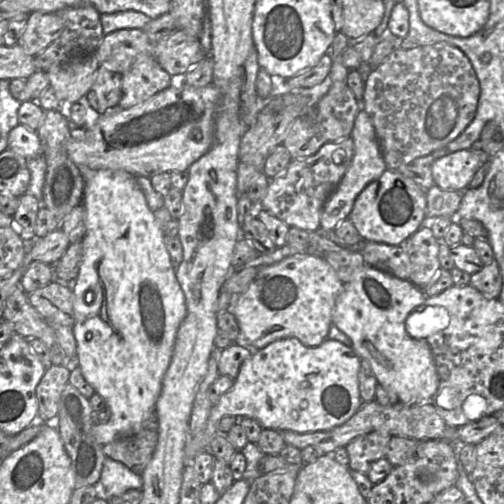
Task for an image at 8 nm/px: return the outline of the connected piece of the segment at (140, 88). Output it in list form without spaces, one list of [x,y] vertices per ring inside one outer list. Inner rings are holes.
[[[140,54],[131,68],[122,74],[122,96],[118,108],[128,109],[168,88],[172,76],[152,54]]]

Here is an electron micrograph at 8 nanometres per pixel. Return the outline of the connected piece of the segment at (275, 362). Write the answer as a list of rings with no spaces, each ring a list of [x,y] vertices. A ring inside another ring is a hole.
[[[294,337],[283,338],[253,351],[252,355],[241,364],[233,386],[212,405],[203,429],[195,436],[188,434],[185,459],[192,461],[200,452],[209,451],[211,441],[218,434],[220,420],[228,415],[252,418],[262,429],[297,433],[328,431],[344,424],[363,403],[359,392],[360,361],[360,356],[352,347],[329,338],[317,347],[307,347]]]

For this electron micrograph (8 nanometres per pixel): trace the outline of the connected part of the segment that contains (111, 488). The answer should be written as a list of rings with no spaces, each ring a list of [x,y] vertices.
[[[105,457],[99,481],[106,494],[113,496],[122,495],[131,489],[142,488],[141,475],[109,457]]]

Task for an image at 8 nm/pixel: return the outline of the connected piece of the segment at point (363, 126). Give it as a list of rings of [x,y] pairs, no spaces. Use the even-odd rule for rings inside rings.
[[[362,107],[358,111],[352,129],[351,137],[354,141],[354,156],[352,162],[341,182],[325,202],[320,215],[320,228],[333,230],[344,219],[349,218],[355,200],[364,188],[372,181],[377,180],[386,170],[387,166],[381,153],[375,129],[371,119]]]

